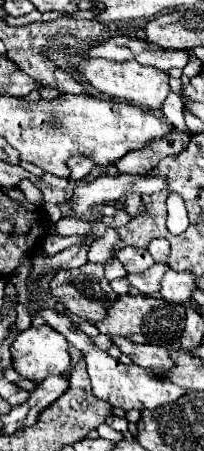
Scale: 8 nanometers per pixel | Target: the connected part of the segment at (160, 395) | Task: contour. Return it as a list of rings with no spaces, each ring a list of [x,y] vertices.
[[[40,308],[38,310],[38,316],[44,318],[44,322],[54,328],[56,332],[60,332],[74,348],[78,348],[86,360],[86,370],[88,370],[88,376],[90,376],[90,382],[92,382],[92,392],[94,396],[98,396],[100,400],[106,400],[108,404],[112,404],[114,408],[122,408],[122,410],[132,410],[132,408],[138,408],[138,410],[154,410],[154,408],[160,408],[168,402],[174,402],[178,400],[180,396],[186,394],[186,390],[182,386],[176,386],[172,384],[170,380],[162,380],[156,372],[152,370],[146,370],[146,368],[140,368],[136,364],[122,364],[120,360],[112,358],[108,352],[100,350],[78,326],[76,322],[68,316],[68,314],[60,314],[56,312],[54,308]]]

